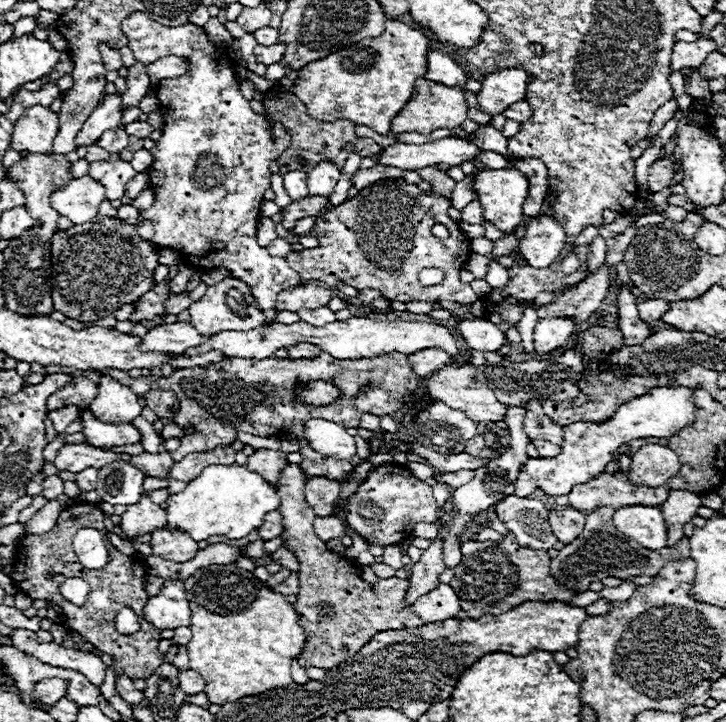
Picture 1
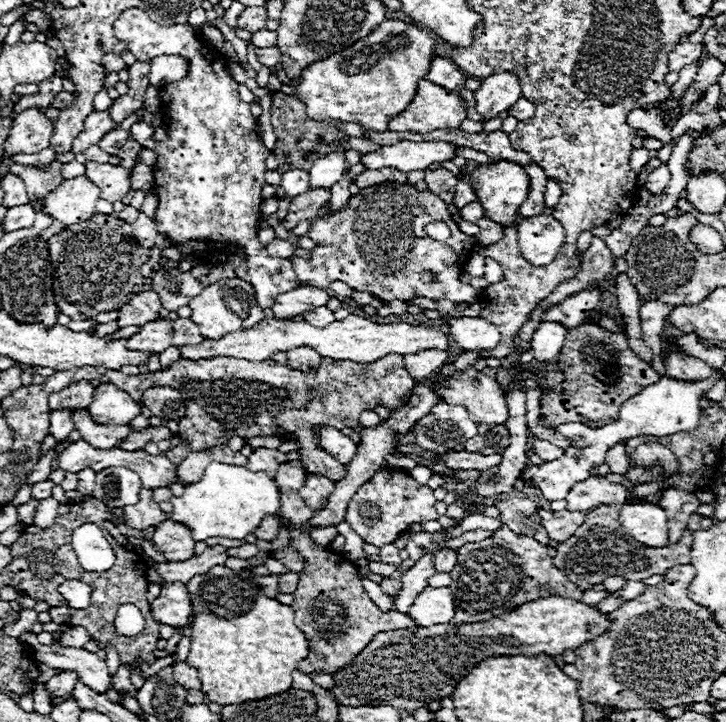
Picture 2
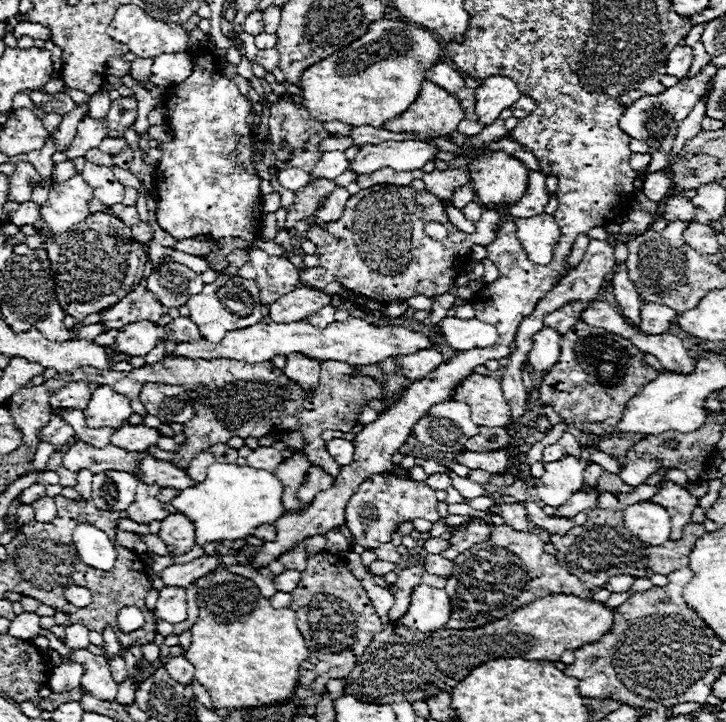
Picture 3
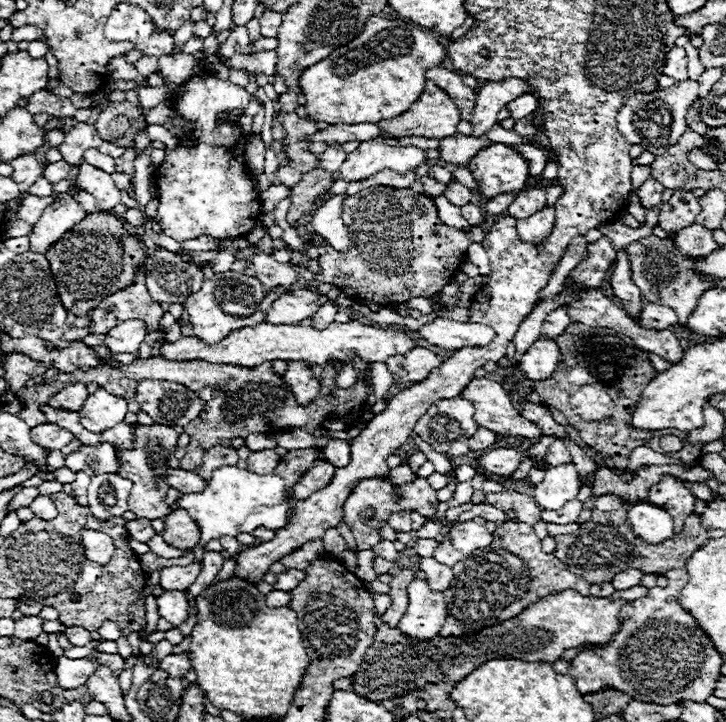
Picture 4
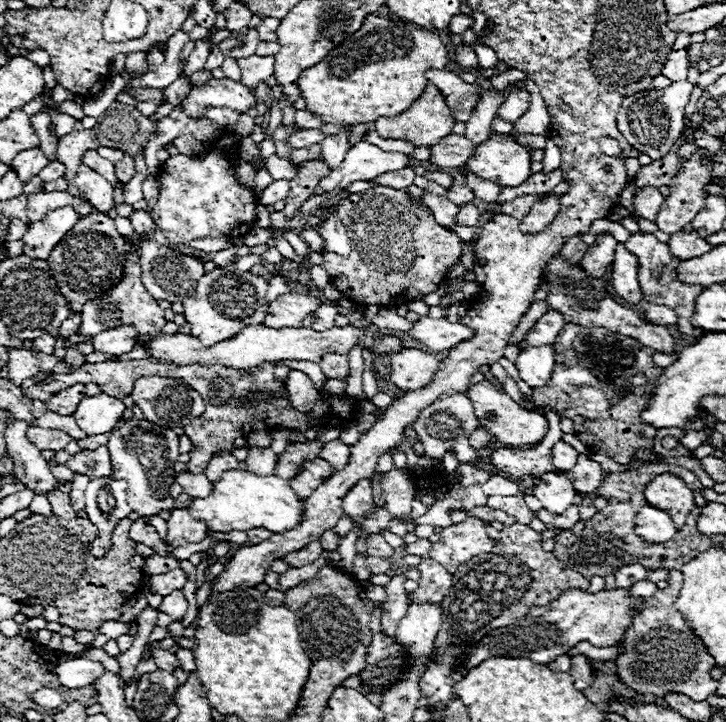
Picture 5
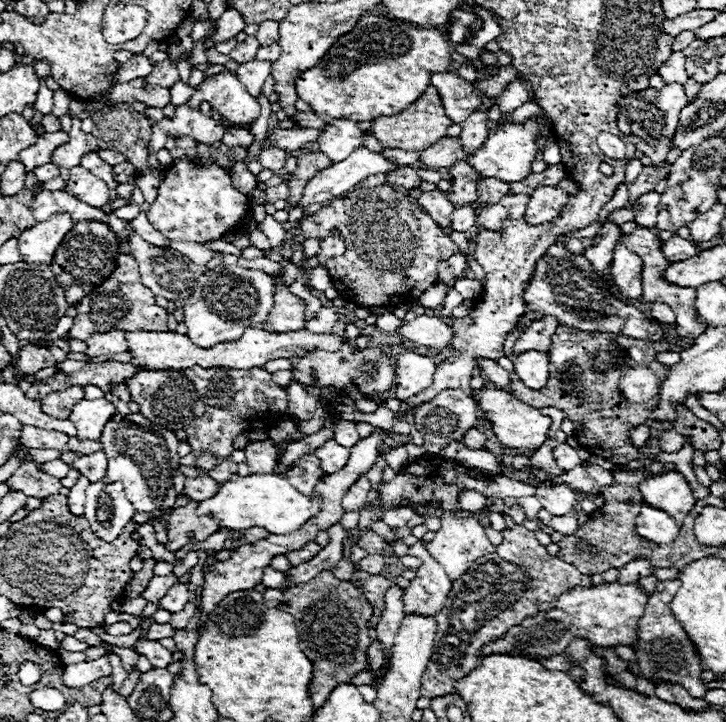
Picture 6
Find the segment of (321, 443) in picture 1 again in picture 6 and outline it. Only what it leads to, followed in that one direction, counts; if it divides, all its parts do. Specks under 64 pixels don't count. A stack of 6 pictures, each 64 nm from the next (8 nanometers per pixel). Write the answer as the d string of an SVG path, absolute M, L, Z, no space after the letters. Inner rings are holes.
M328 440L324 446L320 446L316 450L316 456L320 458L320 464L324 464L324 472L332 474L332 472L338 472L340 468L344 468L350 452L348 452L348 448L340 446L336 440Z

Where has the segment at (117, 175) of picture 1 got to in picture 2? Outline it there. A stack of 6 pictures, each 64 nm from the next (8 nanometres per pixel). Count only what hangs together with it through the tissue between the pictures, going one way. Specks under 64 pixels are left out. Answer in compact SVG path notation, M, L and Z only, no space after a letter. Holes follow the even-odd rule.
M88 162L86 164L86 176L88 176L88 180L92 180L102 190L100 196L114 204L116 200L122 200L128 194L132 170L124 168L120 164Z

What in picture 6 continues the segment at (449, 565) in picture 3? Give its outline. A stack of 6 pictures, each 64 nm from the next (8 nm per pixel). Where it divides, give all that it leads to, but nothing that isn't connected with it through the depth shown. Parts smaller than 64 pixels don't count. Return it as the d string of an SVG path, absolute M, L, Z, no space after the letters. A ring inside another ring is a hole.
M424 544L412 546L410 554L418 556L422 560L422 566L416 570L416 578L412 580L412 584L404 590L404 614L438 614L452 588L452 580L448 580L444 568L428 556Z

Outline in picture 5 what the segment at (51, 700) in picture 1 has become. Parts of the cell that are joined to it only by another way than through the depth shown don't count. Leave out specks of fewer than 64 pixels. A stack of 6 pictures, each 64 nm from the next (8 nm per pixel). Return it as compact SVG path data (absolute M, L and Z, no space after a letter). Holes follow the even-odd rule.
M88 658L60 660L58 664L58 678L60 678L60 684L66 688L88 686L92 684L92 680L96 680L96 676L100 676L100 672L104 672L104 666Z

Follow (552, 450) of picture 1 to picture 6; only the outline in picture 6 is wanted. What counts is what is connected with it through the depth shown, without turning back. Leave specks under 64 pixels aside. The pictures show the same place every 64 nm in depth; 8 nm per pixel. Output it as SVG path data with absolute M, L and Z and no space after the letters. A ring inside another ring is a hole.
M566 442L554 448L554 460L556 460L556 464L558 464L562 470L572 470L572 468L576 468L578 464L582 464L578 452L576 452L572 446L568 446Z

